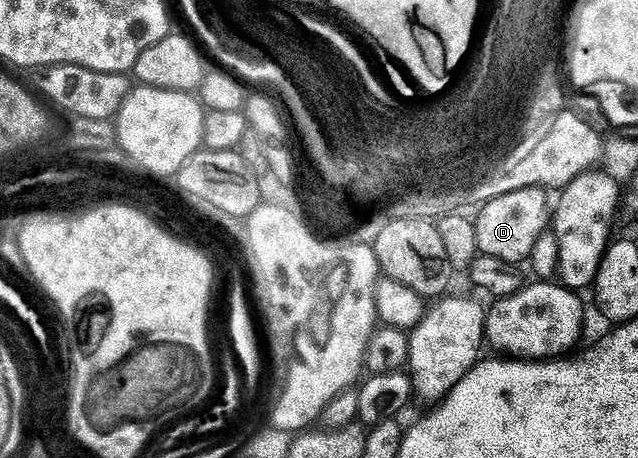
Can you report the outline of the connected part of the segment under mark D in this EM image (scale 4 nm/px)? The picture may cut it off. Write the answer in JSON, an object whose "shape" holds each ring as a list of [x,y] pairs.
{"shape":[[[510,189],[509,194],[487,202],[475,214],[477,227],[477,249],[488,258],[498,258],[514,264],[521,264],[533,253],[539,236],[533,238],[535,232],[546,233],[551,222],[550,195],[544,189],[519,190]]]}

